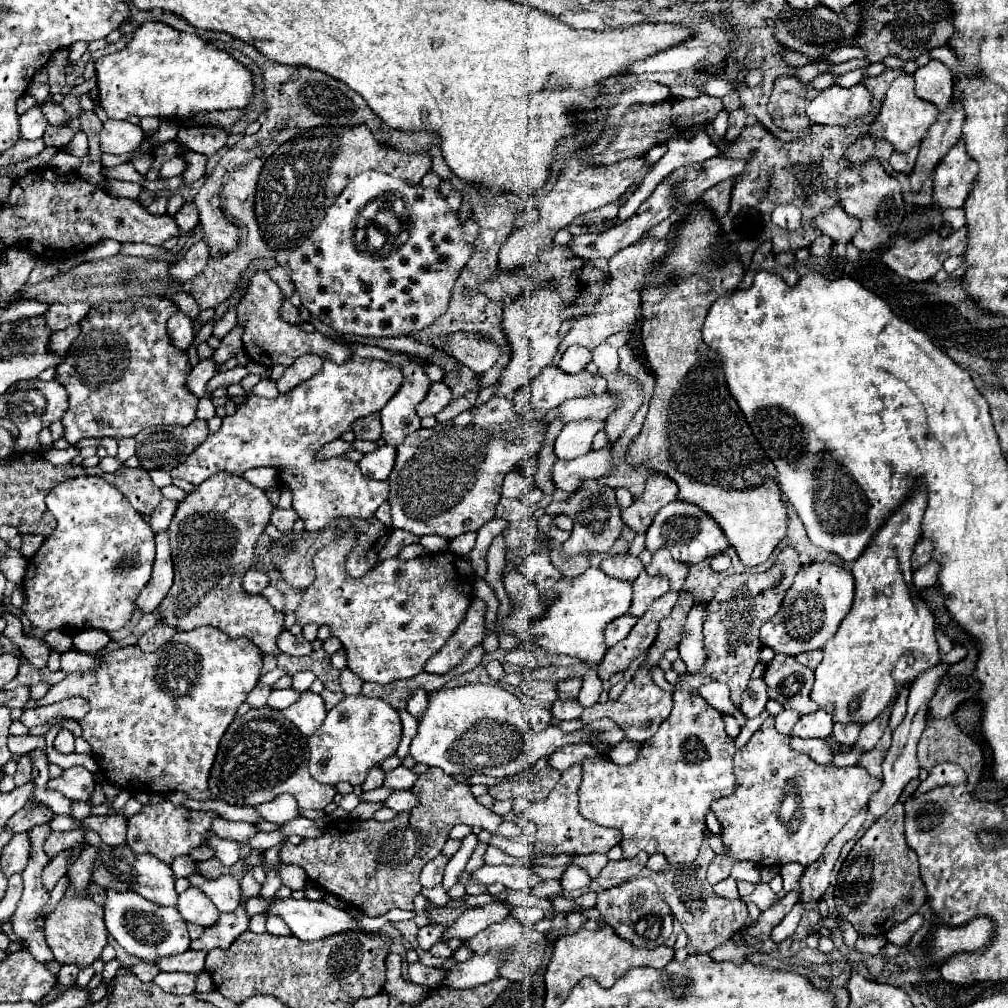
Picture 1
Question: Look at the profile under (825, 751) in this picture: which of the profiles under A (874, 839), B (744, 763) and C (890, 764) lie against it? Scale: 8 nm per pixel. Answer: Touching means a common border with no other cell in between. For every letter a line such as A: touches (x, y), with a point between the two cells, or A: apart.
A: apart
B: touches (805, 753)
C: apart

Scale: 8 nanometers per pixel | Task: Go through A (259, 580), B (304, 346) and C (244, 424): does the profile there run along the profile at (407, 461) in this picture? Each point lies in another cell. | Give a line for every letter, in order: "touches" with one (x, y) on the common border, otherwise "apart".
A: apart
B: apart
C: touches (388, 489)

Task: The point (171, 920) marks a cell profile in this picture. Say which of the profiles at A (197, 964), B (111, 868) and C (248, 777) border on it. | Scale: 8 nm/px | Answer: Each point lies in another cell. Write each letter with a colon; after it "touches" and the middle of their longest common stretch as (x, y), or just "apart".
A: touches (173, 956)
B: touches (142, 896)
C: apart

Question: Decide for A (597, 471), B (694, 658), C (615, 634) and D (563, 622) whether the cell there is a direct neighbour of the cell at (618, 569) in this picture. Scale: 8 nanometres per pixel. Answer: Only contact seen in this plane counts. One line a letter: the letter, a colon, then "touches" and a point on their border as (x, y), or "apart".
A: apart
B: apart
C: apart
D: touches (613, 576)

